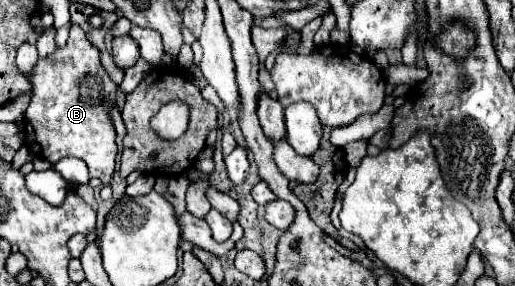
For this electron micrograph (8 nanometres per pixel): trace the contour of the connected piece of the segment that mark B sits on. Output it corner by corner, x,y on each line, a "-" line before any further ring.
71,26
69,30
69,40
63,48
57,48
51,56
39,58
33,72
31,72
31,86
33,94
31,101
25,112
25,142
27,148
31,150
33,156
41,156
55,164
57,160
65,156
75,156
79,160
85,160
89,166
89,176
99,178
103,184
107,184
115,172
115,156
117,156
117,146
115,146
115,126
111,118
111,110
117,106
115,94
117,86
105,72
99,60
97,48
85,38
85,32
79,26

